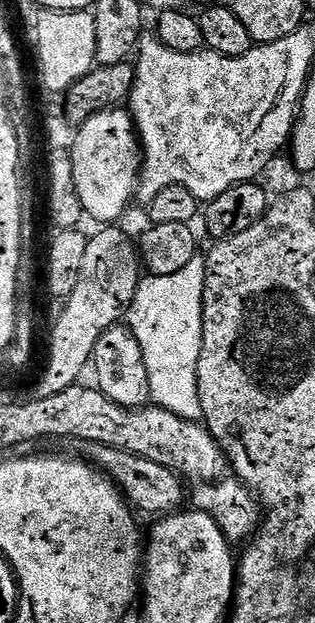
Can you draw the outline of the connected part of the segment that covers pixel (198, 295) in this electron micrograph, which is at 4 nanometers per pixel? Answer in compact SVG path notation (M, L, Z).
M196 257L171 276L150 274L142 278L127 316L127 326L143 349L150 400L184 419L200 420L203 416L197 370L203 345L204 292L205 259Z

